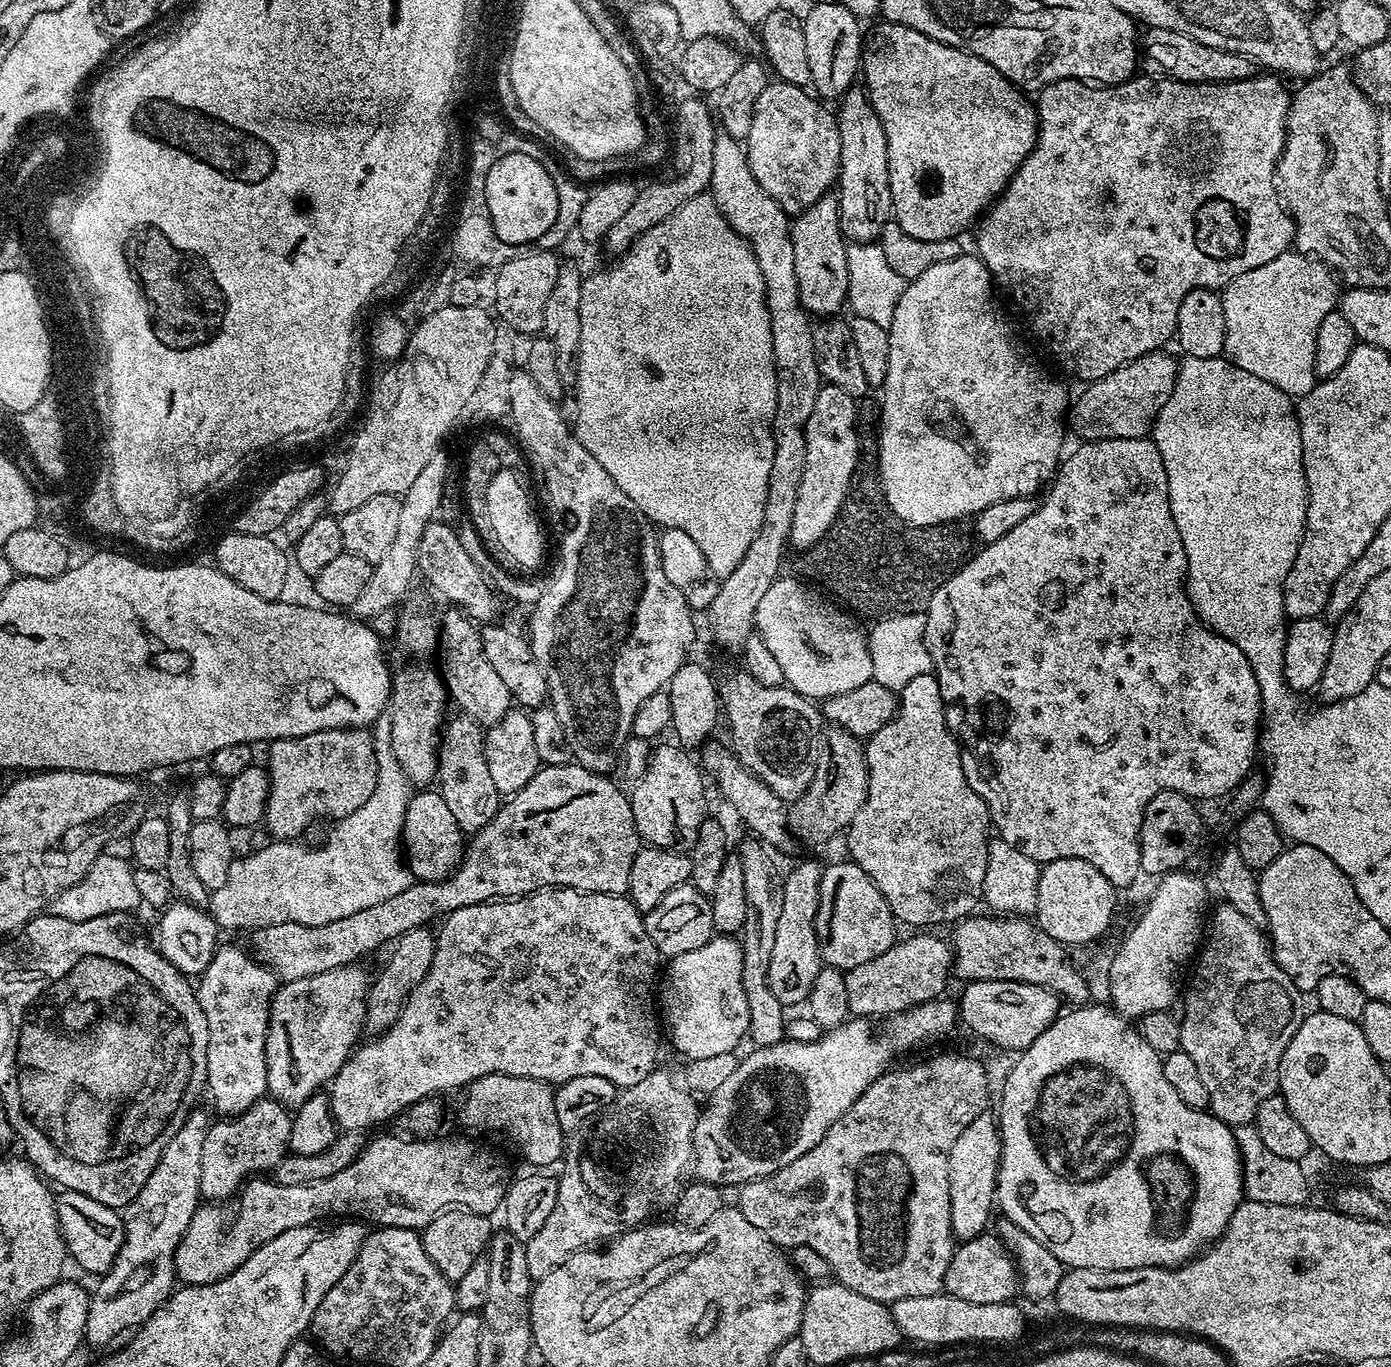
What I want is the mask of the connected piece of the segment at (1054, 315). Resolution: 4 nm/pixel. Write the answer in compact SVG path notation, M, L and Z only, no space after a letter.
M1257 74L1251 76L1249 80L1242 82L1230 82L1229 84L1183 84L1181 80L1169 80L1167 78L1159 78L1160 80L1140 80L1141 78L1133 78L1126 81L1125 84L1109 84L1107 86L1097 86L1092 82L1083 80L1059 80L1053 84L1048 84L1044 88L1039 89L1038 95L1035 97L1034 107L1036 109L1036 148L1022 162L1020 167L1004 189L1004 193L1000 199L984 213L979 221L976 232L976 248L975 255L980 257L980 261L987 266L989 274L992 275L993 281L1001 289L1012 295L1012 300L1028 315L1028 320L1032 323L1032 328L1048 343L1048 348L1065 364L1066 367L1072 368L1072 372L1076 376L1081 376L1084 382L1091 382L1102 378L1106 374L1110 374L1114 370L1118 370L1123 364L1129 364L1131 360L1142 358L1151 352L1161 351L1165 347L1167 340L1171 341L1176 334L1176 323L1178 322L1178 306L1182 306L1182 298L1186 298L1186 294L1190 294L1190 290L1195 288L1211 288L1213 290L1223 290L1227 288L1228 283L1236 276L1246 274L1246 270L1258 270L1258 266L1266 266L1266 262L1274 262L1274 258L1278 258L1278 254L1289 251L1293 247L1296 238L1296 227L1291 216L1288 215L1287 207L1282 206L1282 197L1278 191L1278 181L1276 178L1276 163L1280 161L1280 151L1284 148L1284 139L1286 138L1286 118L1288 117L1288 102L1290 99L1289 89L1284 89L1285 81L1276 74Z

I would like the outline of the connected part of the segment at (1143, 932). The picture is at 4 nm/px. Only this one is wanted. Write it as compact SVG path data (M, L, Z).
M1177 870L1168 873L1168 875L1163 877L1163 879L1157 884L1160 885L1157 886L1156 893L1149 898L1148 905L1144 908L1144 913L1137 918L1136 925L1129 930L1128 937L1126 937L1120 944L1120 949L1115 949L1111 962L1111 974L1114 978L1120 978L1120 975L1122 975L1123 972L1132 972L1132 989L1128 992L1128 1008L1130 1011L1136 1012L1135 1014L1153 1012L1154 1010L1167 1010L1171 1004L1175 1002L1178 998L1178 992L1176 992L1176 979L1179 978L1180 971L1182 971L1184 967L1187 969L1189 965L1193 963L1194 957L1197 955L1198 949L1201 947L1202 937L1206 932L1206 908L1204 912L1204 903L1208 900L1208 888L1198 877L1191 876L1191 874L1188 873L1188 870Z

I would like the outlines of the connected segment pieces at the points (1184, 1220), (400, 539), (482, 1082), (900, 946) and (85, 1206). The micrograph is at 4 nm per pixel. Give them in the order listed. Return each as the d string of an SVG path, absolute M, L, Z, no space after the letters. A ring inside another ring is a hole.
M1089 1003L1087 1006L1076 1006L1071 1010L1065 1011L1057 1016L1056 1021L1050 1025L1042 1034L1038 1034L1038 1038L1034 1038L1034 1042L1030 1047L1024 1049L1015 1057L1016 1065L1012 1068L1012 1073L1008 1076L1008 1081L1004 1084L1004 1097L1000 1100L1000 1112L998 1111L998 1123L1000 1125L1000 1173L996 1175L996 1199L995 1203L1004 1211L1003 1215L1010 1222L1014 1222L1022 1230L1026 1230L1026 1234L1030 1234L1042 1246L1046 1246L1046 1250L1050 1250L1050 1254L1054 1254L1054 1258L1058 1258L1069 1269L1074 1268L1093 1268L1094 1270L1134 1270L1135 1268L1179 1268L1181 1264L1187 1264L1190 1260L1195 1260L1209 1246L1219 1240L1221 1234L1228 1228L1229 1222L1232 1220L1234 1210L1245 1199L1245 1190L1243 1184L1243 1174L1241 1172L1241 1161L1239 1148L1236 1145L1235 1134L1229 1125L1223 1124L1217 1116L1212 1115L1211 1111L1195 1108L1194 1106L1186 1106L1186 1102L1182 1102L1182 1098L1178 1098L1178 1093L1170 1086L1170 1082L1166 1082L1166 1074L1164 1073L1164 1061L1161 1056L1155 1052L1152 1047L1147 1044L1146 1038L1140 1036L1139 1031L1135 1027L1128 1025L1128 1020L1124 1016L1119 1016L1116 1012L1111 1012L1112 1008L1101 1006L1096 1003Z
M437 454L430 458L430 462L426 462L422 474L414 478L414 486L403 492L394 543L390 545L389 552L372 565L370 582L366 582L362 594L358 594L356 601L350 605L351 615L372 618L368 616L380 616L383 612L390 611L395 604L403 602L404 595L412 584L412 575L415 577L418 572L418 546L422 542L422 534L444 500L444 483L447 480L448 460L443 454Z
M510 1074L483 1076L463 1089L464 1101L460 1104L460 1120L476 1132L493 1132L509 1140L532 1164L552 1164L561 1159L566 1147L566 1129L558 1122L556 1094L553 1085L538 1078L518 1078Z
M908 936L886 950L886 954L878 954L878 958L870 958L863 966L854 966L844 972L846 978L846 1002L850 1002L850 1013L856 1018L883 1018L899 1012L910 1010L922 1002L939 1000L945 995L944 987L948 984L948 976L954 972L954 957L951 943L940 936Z
M67 1190L56 1196L56 1213L69 1257L73 1261L76 1259L77 1266L82 1271L89 1272L93 1278L99 1278L108 1272L124 1241L121 1213L110 1206L102 1206L102 1202L94 1202L94 1198L86 1198L86 1194Z

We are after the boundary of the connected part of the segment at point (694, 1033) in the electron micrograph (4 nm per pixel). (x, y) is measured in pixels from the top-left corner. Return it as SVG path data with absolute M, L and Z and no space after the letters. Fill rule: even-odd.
M722 934L708 940L704 947L671 957L667 963L664 970L664 978L667 980L660 986L660 992L664 994L660 1008L667 1035L669 1032L673 1046L685 1059L701 1060L733 1052L738 1048L740 1040L747 1037L749 1007L742 986L742 954L740 942L735 937Z

